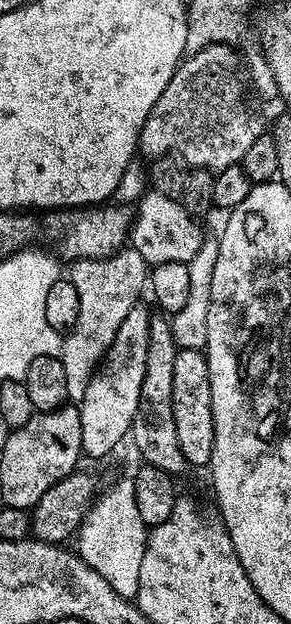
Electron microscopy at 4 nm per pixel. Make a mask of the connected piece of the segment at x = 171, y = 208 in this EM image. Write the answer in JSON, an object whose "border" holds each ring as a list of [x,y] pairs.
{"border":[[[153,192],[141,194],[135,203],[134,217],[130,227],[130,246],[131,249],[138,252],[138,256],[142,256],[142,260],[148,262],[149,267],[154,267],[158,264],[170,264],[171,262],[189,263],[194,260],[194,256],[198,255],[198,250],[202,248],[206,237],[205,231],[200,231],[199,224],[188,215],[188,210],[183,204],[183,201],[167,199],[166,196]]]}

